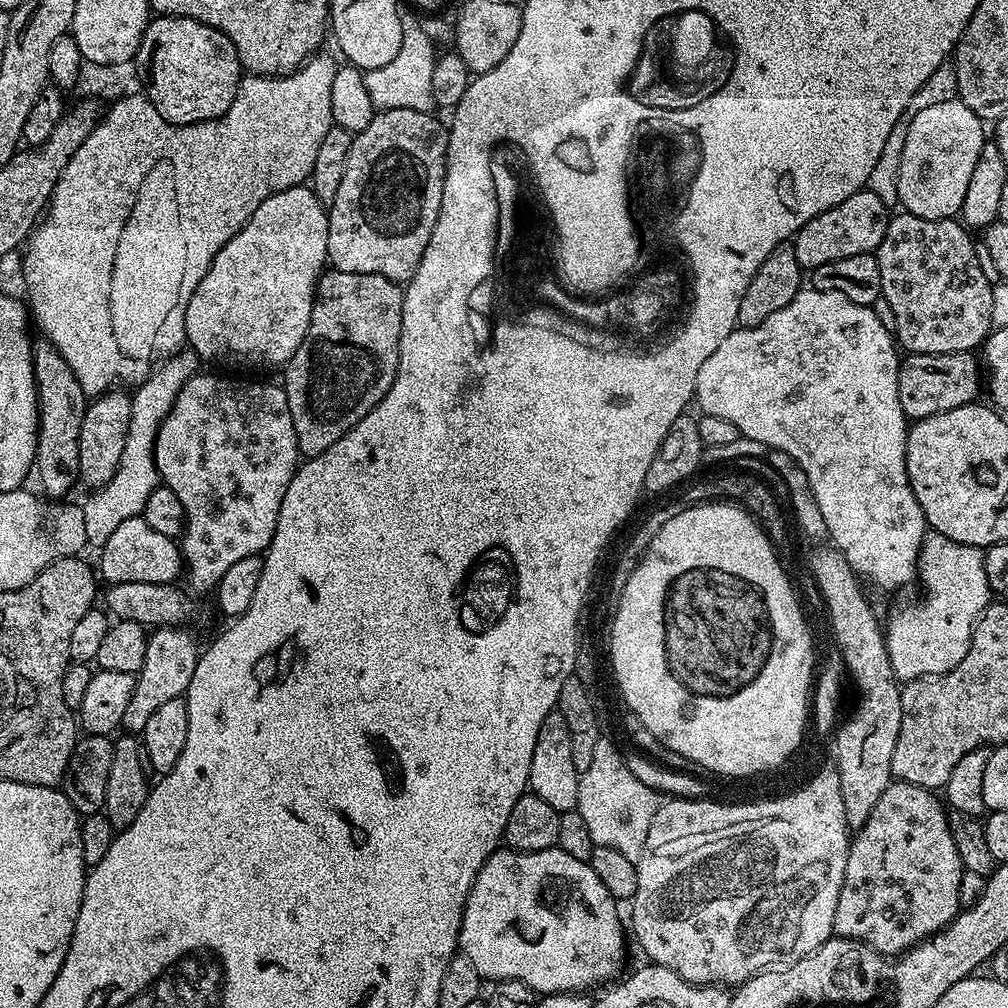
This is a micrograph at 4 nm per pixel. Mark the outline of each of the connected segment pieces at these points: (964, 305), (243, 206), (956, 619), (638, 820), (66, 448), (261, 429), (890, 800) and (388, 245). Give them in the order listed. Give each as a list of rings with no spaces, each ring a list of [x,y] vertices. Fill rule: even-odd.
[[[903,210],[897,211],[889,219],[886,226],[886,234],[882,238],[882,242],[875,250],[876,261],[878,262],[878,274],[882,274],[882,290],[881,297],[886,302],[890,302],[890,310],[894,310],[894,329],[895,339],[898,341],[899,347],[905,353],[911,354],[954,354],[955,352],[972,352],[979,349],[984,341],[988,338],[988,333],[992,331],[992,319],[990,318],[990,310],[992,309],[992,289],[993,284],[988,281],[986,274],[982,274],[982,266],[978,266],[978,254],[976,253],[976,244],[971,240],[969,229],[965,227],[959,219],[950,220],[931,220],[930,218],[918,218],[914,214]]]
[[[325,54],[311,56],[297,72],[288,76],[254,76],[245,75],[234,94],[234,102],[230,102],[230,110],[216,120],[206,120],[203,124],[189,124],[183,129],[178,140],[178,152],[184,156],[196,156],[196,176],[200,179],[200,188],[192,184],[188,192],[192,195],[192,205],[187,205],[182,216],[182,238],[188,240],[188,265],[182,281],[182,303],[172,316],[168,316],[168,324],[160,328],[160,348],[169,354],[181,351],[185,347],[184,323],[186,322],[186,306],[210,262],[242,230],[242,226],[258,210],[258,206],[266,196],[273,196],[287,188],[299,188],[311,177],[314,170],[314,158],[318,158],[318,149],[322,146],[322,138],[326,138],[326,130],[333,126],[332,107],[330,106],[330,90],[334,90],[334,74],[338,67]]]
[[[929,531],[925,535],[924,544],[920,548],[918,584],[924,587],[924,604],[916,604],[913,608],[900,608],[889,618],[888,624],[886,620],[890,666],[894,670],[896,679],[901,682],[917,680],[923,676],[941,676],[954,670],[954,666],[958,666],[958,662],[966,658],[974,626],[988,608],[990,597],[994,592],[987,582],[984,552],[974,546],[954,542],[934,531]]]
[[[601,736],[594,746],[589,769],[581,773],[576,804],[576,810],[589,827],[593,845],[616,849],[636,862],[645,848],[650,823],[661,803],[661,795],[637,780],[628,770],[623,753],[608,736]]]
[[[50,342],[37,343],[34,348],[32,365],[36,379],[36,401],[38,402],[38,434],[36,435],[36,463],[34,476],[44,487],[43,495],[64,498],[72,487],[77,487],[78,434],[82,430],[82,418],[86,397],[74,370],[62,358],[62,354]],[[48,495],[48,496],[47,496]]]
[[[197,374],[182,386],[170,414],[160,424],[154,446],[159,479],[182,502],[184,530],[178,543],[186,565],[187,587],[193,593],[211,593],[234,562],[267,552],[278,526],[282,498],[286,498],[286,490],[302,460],[283,383],[204,375]]]
[[[896,780],[888,785],[887,790],[882,794],[882,798],[878,798],[878,802],[875,803],[874,810],[870,810],[870,816],[866,818],[864,825],[855,829],[854,835],[851,837],[848,846],[848,857],[846,858],[846,874],[842,882],[842,890],[838,894],[838,906],[834,909],[832,931],[837,937],[869,944],[874,951],[880,952],[886,957],[895,958],[907,952],[908,949],[915,948],[916,945],[921,944],[923,940],[928,939],[936,932],[941,932],[943,928],[947,928],[957,914],[962,911],[958,890],[962,886],[964,873],[965,869],[958,854],[958,847],[955,846],[954,838],[951,836],[949,813],[942,803],[941,797],[935,791],[922,786],[908,784],[905,780]]]
[[[380,110],[373,115],[372,121],[361,132],[355,133],[352,145],[346,158],[346,171],[342,173],[342,182],[338,186],[338,194],[334,194],[328,208],[328,258],[327,263],[338,272],[356,272],[358,274],[382,274],[397,282],[407,282],[418,270],[422,258],[426,254],[426,246],[430,243],[430,234],[434,234],[434,222],[438,222],[438,214],[442,206],[442,190],[444,175],[448,169],[448,128],[435,120],[432,112],[418,110]]]

